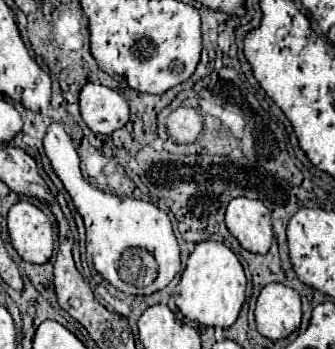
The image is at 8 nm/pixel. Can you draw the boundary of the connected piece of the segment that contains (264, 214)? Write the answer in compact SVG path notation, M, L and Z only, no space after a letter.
M243 196L231 200L225 214L225 224L239 244L249 252L265 254L273 242L271 214L261 200Z

